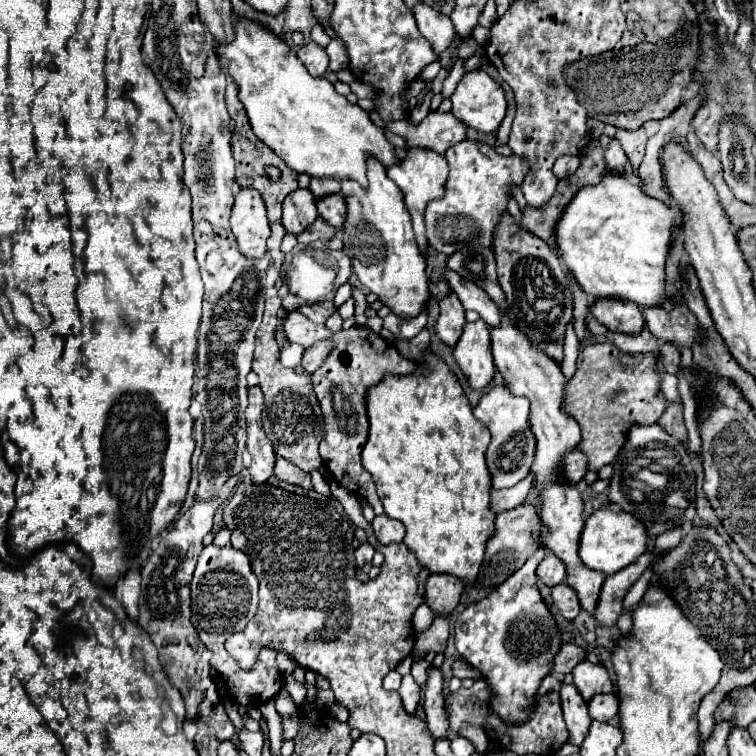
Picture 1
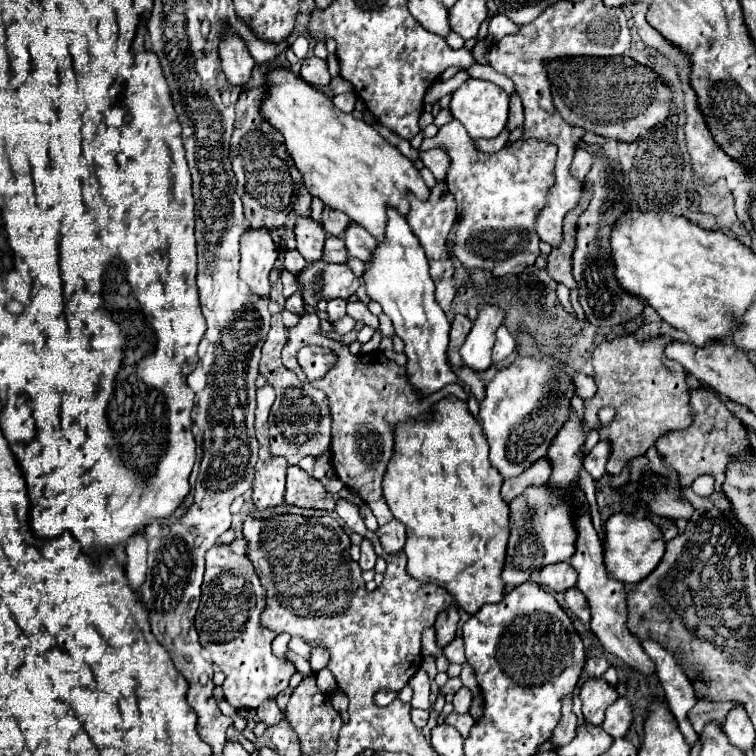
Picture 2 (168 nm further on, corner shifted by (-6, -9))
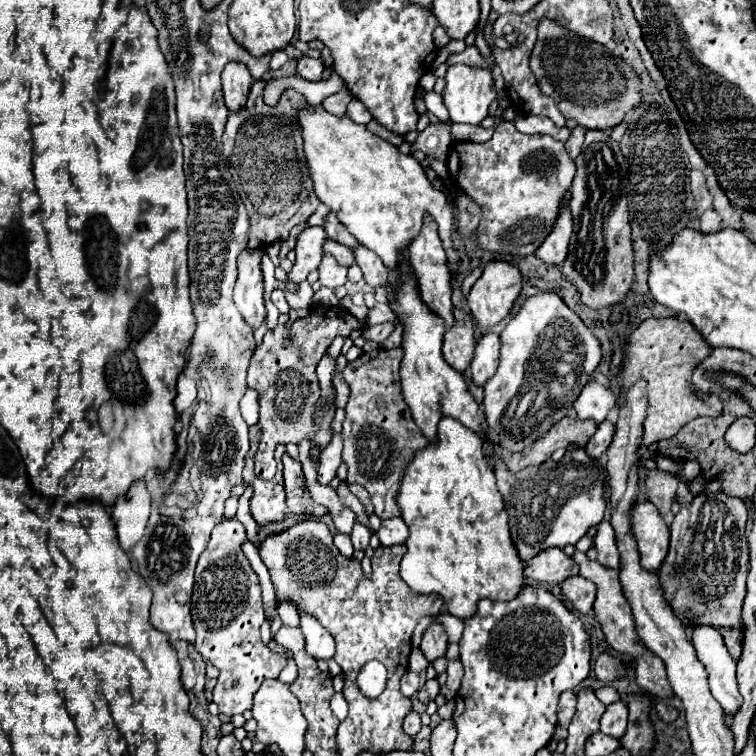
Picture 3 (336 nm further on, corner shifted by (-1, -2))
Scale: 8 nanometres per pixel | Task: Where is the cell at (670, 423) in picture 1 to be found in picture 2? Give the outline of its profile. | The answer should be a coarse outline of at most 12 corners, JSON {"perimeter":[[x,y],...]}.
{"perimeter":[[691,392],[691,426],[657,450],[683,486],[749,452],[745,426],[713,392]]}

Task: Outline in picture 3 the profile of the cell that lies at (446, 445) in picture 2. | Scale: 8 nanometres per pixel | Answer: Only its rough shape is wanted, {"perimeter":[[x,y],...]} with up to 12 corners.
{"perimeter":[[452,417],[398,505],[400,575],[470,619],[524,563],[480,437]]}

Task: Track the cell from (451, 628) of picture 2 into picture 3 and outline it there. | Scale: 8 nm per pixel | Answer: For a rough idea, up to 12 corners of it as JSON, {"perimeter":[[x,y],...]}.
{"perimeter":[[432,623],[420,649],[430,663],[446,655],[448,637],[442,625]]}

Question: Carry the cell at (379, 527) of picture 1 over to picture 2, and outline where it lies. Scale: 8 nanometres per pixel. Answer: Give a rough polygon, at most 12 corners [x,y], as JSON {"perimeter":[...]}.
{"perimeter":[[397,520],[379,526],[377,536],[387,554],[401,552],[407,538]]}

